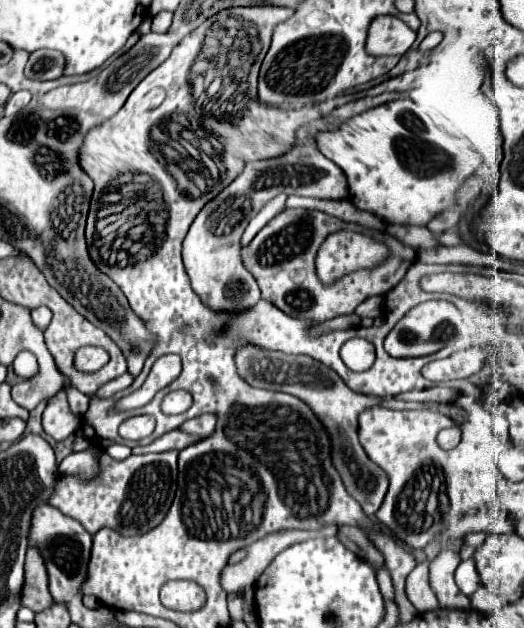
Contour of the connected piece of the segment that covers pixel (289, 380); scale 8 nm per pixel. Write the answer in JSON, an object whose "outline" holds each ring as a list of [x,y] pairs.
{"outline":[[[255,347],[239,349],[235,355],[235,361],[237,361],[239,375],[253,387],[283,391],[307,401],[307,405],[319,415],[321,423],[327,427],[331,435],[333,463],[341,473],[341,479],[347,491],[361,503],[363,511],[373,519],[377,509],[383,503],[389,481],[383,469],[377,467],[367,455],[363,455],[363,447],[359,445],[359,439],[357,439],[357,429],[359,429],[359,415],[369,407],[381,405],[381,401],[385,399],[363,395],[349,389],[345,381],[339,379],[339,375],[331,367],[327,367],[327,375],[319,375],[319,367],[315,367],[315,363],[267,363],[267,351],[263,349],[255,349]]]}

